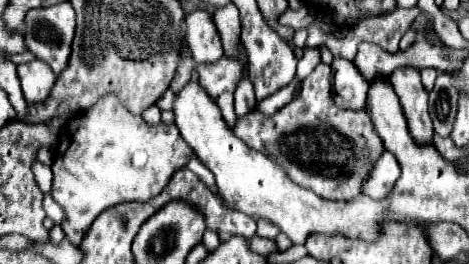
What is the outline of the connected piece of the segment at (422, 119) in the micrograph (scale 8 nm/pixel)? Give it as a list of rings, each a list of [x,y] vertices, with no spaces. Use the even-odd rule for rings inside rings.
[[[401,67],[393,71],[389,77],[401,107],[405,111],[405,117],[409,121],[409,131],[415,141],[431,143],[433,141],[433,125],[427,111],[427,91],[421,83],[419,69],[415,67]]]

